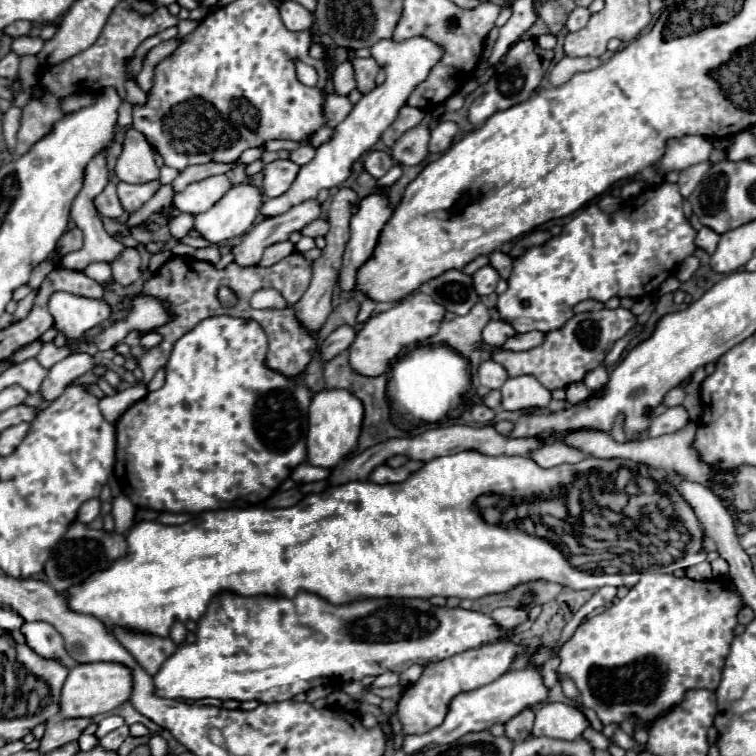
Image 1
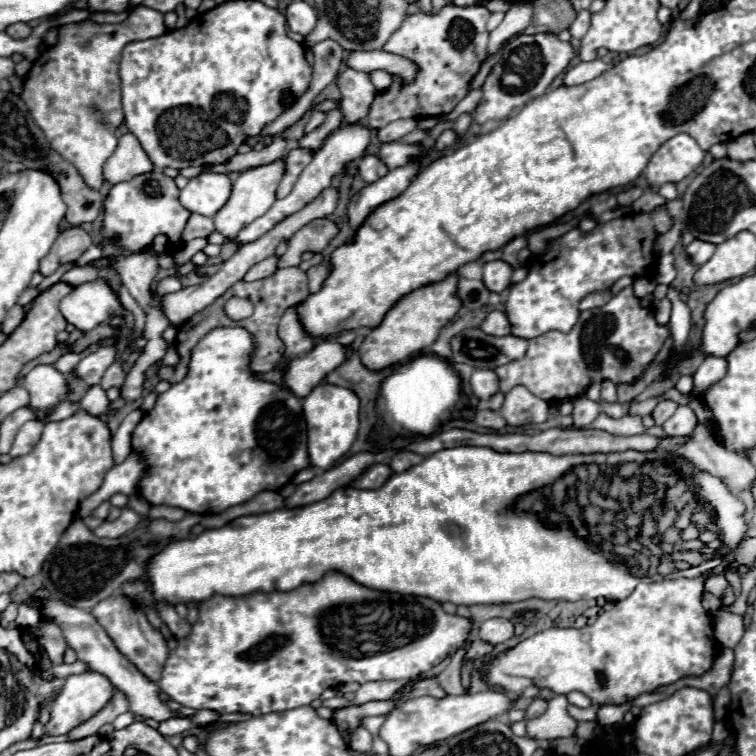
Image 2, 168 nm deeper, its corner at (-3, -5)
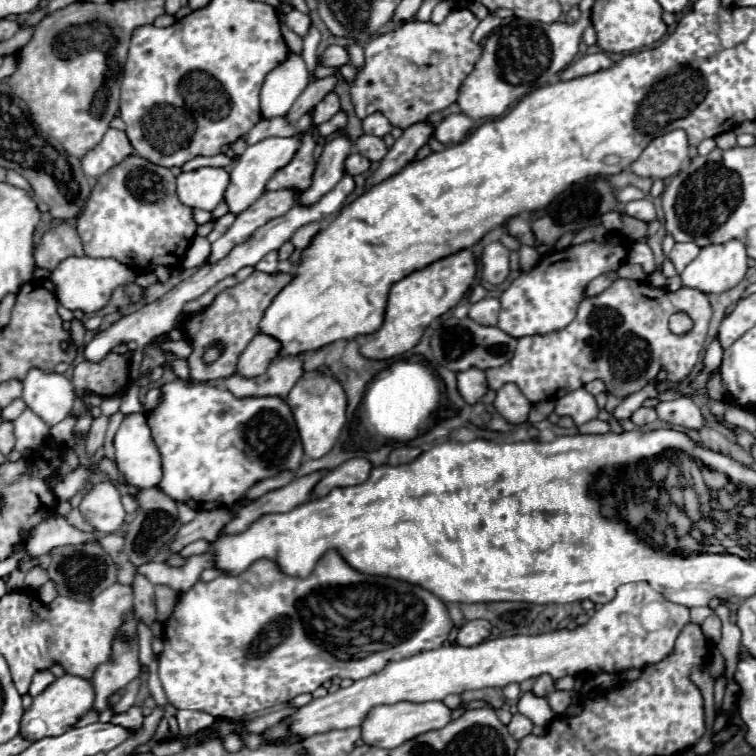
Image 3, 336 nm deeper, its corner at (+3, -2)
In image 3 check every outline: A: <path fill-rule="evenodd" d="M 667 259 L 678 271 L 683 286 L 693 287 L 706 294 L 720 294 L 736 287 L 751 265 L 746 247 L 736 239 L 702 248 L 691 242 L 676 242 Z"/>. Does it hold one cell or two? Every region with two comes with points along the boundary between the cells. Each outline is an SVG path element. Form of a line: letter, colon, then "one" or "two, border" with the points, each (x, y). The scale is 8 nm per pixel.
A: two, border (700, 247), (696, 256), (681, 273)

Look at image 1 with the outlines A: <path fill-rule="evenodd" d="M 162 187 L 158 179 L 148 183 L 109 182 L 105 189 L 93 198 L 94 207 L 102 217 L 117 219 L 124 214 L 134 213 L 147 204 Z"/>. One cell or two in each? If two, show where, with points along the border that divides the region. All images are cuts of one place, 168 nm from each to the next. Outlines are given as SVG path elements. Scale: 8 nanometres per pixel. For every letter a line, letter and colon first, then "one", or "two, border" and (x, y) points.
A: two, border (117, 182), (115, 184), (116, 195), (124, 211)

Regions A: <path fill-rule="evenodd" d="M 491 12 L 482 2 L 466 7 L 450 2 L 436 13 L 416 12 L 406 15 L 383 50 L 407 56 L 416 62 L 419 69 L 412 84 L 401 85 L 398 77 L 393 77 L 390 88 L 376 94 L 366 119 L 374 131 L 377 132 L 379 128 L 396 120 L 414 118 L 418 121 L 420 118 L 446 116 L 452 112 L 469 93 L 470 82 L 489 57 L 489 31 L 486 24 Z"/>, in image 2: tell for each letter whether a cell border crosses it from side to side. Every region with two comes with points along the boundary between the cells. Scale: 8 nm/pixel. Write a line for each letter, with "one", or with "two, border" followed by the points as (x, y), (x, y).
A: one

